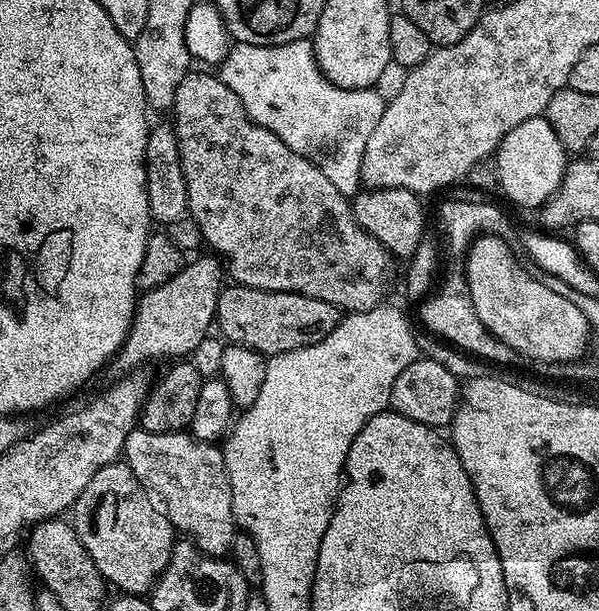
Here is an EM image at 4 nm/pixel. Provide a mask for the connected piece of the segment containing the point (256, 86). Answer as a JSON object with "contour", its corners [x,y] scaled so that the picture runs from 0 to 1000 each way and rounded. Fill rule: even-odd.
{"contour":[[[516,64],[486,67],[457,77],[411,70],[384,75],[376,98],[366,106],[366,128],[379,139],[379,146],[396,154],[416,193],[464,221],[487,247],[523,250],[516,247],[529,247],[534,241],[549,247],[549,255],[544,257],[543,267],[539,265],[539,278],[553,303],[559,303],[559,309],[566,309],[566,316],[578,322],[598,318],[604,304],[603,252],[609,249],[609,234],[616,229],[618,203],[633,188],[631,177],[623,177],[621,147],[579,149],[574,142],[561,142],[553,131],[538,123]]]}

